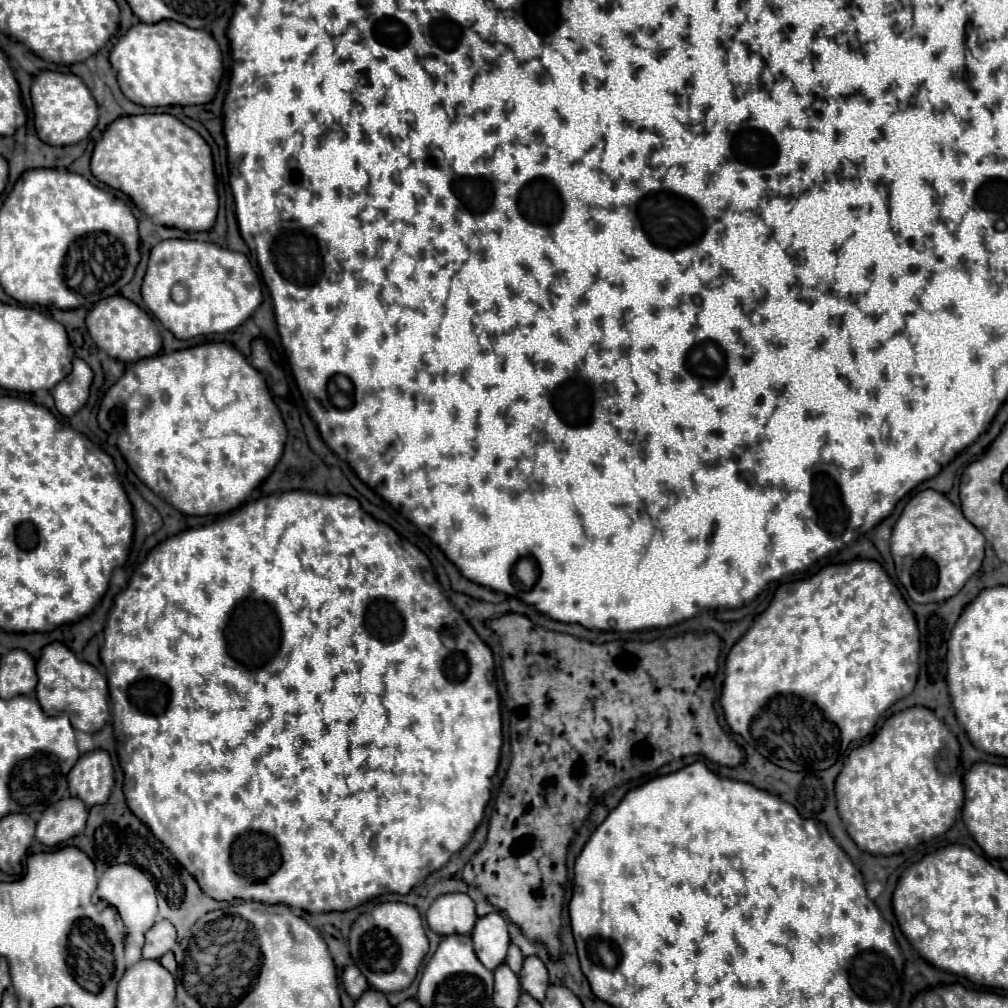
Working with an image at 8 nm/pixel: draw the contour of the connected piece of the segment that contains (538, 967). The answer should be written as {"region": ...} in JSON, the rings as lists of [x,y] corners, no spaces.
{"region":[[[525,957],[523,969],[519,973],[519,983],[521,983],[523,991],[527,991],[533,999],[537,999],[537,1001],[545,999],[545,991],[549,987],[549,977],[547,977],[547,969],[539,957]]]}

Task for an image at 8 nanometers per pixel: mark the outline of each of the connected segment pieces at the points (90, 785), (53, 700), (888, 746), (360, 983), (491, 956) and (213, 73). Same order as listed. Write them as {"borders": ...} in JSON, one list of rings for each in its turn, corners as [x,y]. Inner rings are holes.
{"borders":[[[[93,749],[77,759],[77,765],[69,771],[69,793],[71,797],[79,797],[87,807],[105,803],[113,787],[113,765],[111,757],[105,749]]],[[[53,641],[41,649],[37,661],[39,683],[35,687],[37,701],[45,713],[65,713],[77,731],[97,733],[109,721],[109,703],[107,703],[107,679],[87,661],[81,661],[69,647],[59,641]]],[[[921,705],[907,707],[885,719],[883,727],[871,741],[855,747],[849,753],[835,781],[837,811],[847,825],[847,833],[859,845],[859,849],[873,855],[895,855],[907,847],[931,841],[951,829],[959,807],[963,807],[963,787],[959,791],[959,773],[963,777],[963,767],[959,763],[959,743],[955,735],[943,721],[935,717],[931,709]]],[[[347,965],[345,967],[345,971],[343,971],[343,985],[345,985],[345,991],[349,993],[351,999],[361,997],[361,993],[369,987],[369,983],[363,977],[363,973],[355,965]]],[[[497,911],[477,919],[471,939],[479,961],[487,969],[493,971],[505,961],[509,947],[508,923]]],[[[177,21],[133,25],[115,43],[109,59],[123,95],[145,107],[209,103],[215,97],[223,75],[221,49],[217,41],[207,31],[189,29]]]]}

